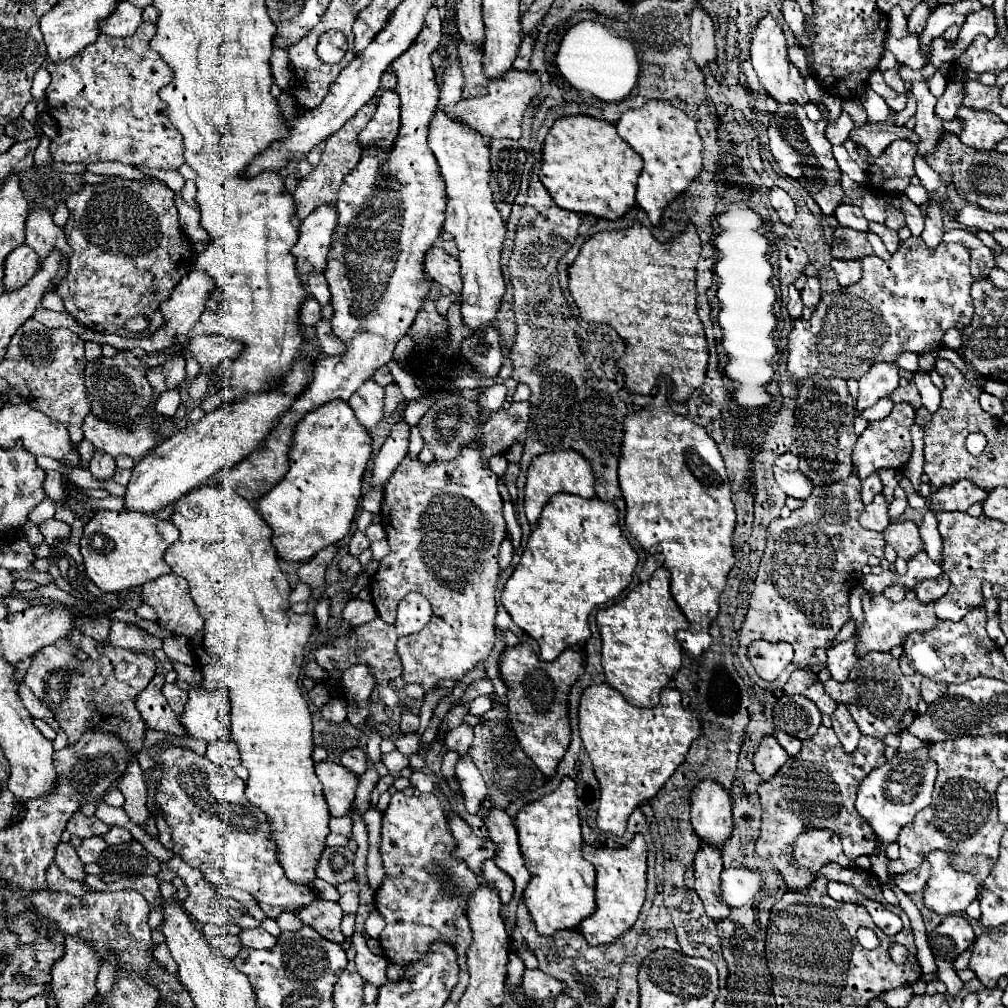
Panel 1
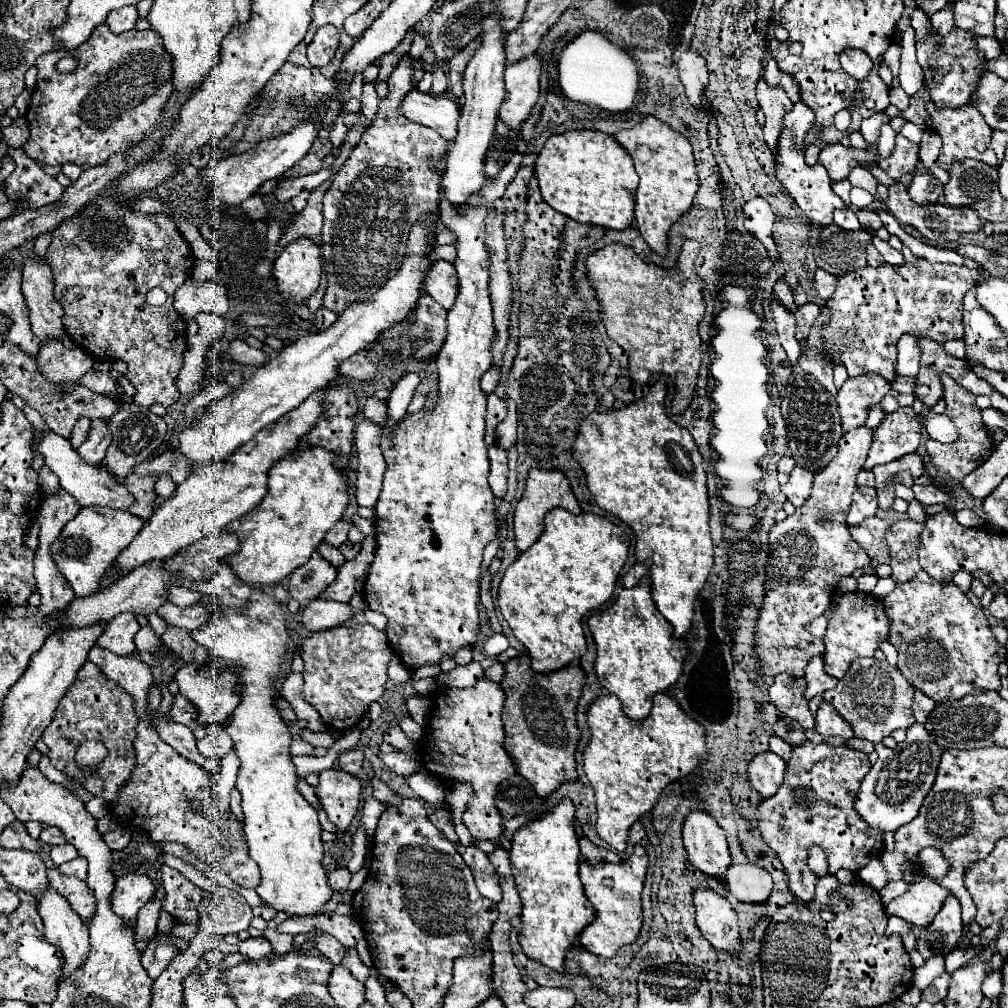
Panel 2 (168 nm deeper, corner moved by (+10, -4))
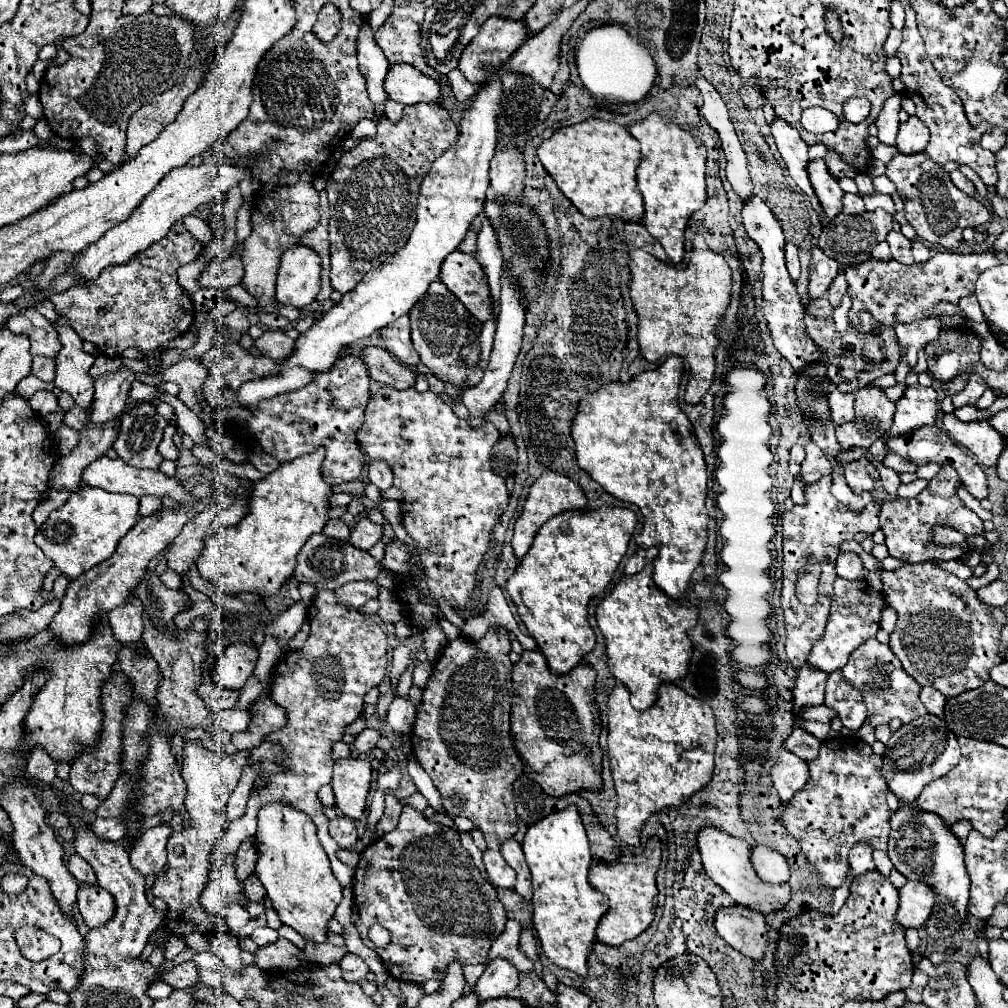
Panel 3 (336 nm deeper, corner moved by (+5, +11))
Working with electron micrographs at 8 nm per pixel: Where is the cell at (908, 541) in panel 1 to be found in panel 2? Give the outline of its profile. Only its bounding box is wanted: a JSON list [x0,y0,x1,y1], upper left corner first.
[850,517,890,563]

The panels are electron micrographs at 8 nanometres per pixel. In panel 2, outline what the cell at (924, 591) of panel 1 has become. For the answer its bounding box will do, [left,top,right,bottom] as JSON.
[882,571,1000,703]

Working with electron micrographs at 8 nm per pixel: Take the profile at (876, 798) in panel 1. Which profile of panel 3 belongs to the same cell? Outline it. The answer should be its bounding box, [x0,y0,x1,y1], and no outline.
[881,714,959,802]

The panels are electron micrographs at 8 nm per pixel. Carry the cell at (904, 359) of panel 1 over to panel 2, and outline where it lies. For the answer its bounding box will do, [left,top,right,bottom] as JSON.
[896,335,920,377]

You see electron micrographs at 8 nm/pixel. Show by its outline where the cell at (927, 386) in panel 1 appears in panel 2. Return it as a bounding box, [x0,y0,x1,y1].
[924,411,956,443]

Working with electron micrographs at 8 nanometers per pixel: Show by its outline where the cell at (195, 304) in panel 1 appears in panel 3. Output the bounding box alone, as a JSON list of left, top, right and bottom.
[199,256,243,290]

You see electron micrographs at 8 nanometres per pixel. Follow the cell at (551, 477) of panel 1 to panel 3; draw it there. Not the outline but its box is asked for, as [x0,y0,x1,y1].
[511,472,587,560]

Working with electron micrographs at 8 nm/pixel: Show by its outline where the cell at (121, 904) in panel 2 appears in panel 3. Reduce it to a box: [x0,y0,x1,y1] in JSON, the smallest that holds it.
[131,824,173,876]

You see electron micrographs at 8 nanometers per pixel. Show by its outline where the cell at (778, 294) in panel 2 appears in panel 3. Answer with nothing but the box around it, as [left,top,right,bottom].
[785,242,799,282]

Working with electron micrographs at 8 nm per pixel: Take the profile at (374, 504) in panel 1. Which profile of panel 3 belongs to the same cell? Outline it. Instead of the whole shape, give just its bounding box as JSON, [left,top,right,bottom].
[367,460,393,490]

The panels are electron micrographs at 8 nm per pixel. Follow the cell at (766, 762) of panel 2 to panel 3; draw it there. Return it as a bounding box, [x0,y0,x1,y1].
[771,750,807,802]

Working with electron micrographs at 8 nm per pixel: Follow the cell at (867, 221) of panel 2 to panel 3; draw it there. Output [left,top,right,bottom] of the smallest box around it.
[861,194,895,214]

